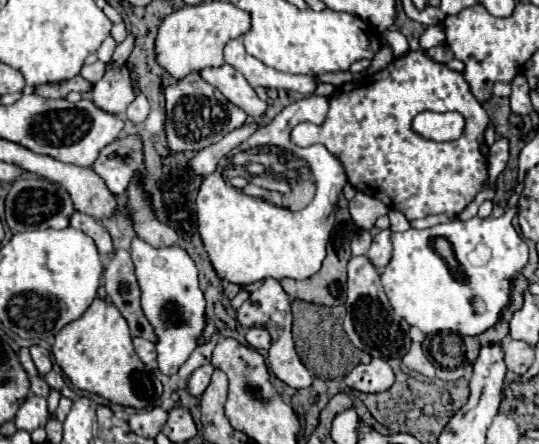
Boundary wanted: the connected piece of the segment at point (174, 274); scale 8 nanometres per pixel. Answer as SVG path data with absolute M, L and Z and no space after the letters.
M134 238L130 254L136 266L136 280L142 292L142 310L148 322L154 326L154 334L158 338L158 368L166 376L178 374L178 368L194 352L206 328L206 300L198 286L198 270L192 258L178 246L152 248L144 240Z

